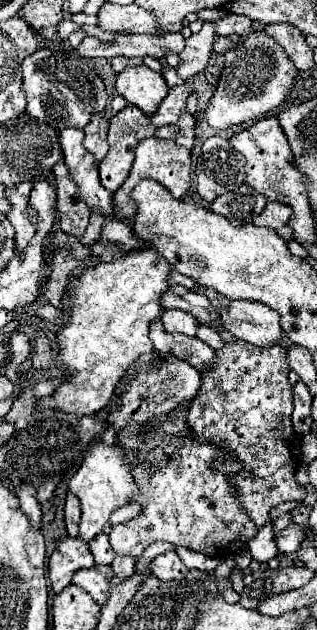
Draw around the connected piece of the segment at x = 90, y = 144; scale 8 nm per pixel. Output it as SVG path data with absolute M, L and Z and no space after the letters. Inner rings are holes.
M94 116L94 120L84 128L84 142L82 144L96 158L94 160L96 164L100 164L108 152L106 132L108 132L108 118L102 120L102 116Z

